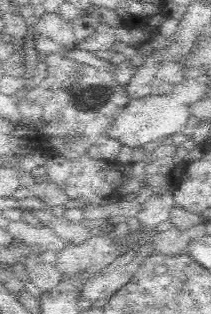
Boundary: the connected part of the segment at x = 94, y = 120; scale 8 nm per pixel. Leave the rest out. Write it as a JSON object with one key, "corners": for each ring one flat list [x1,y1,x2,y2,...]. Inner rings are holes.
{"corners":[[64,52,46,56,45,62,48,67,47,75,38,86,24,92,24,98,29,101,35,101,43,107,42,127,46,135,57,137,63,129,71,129,71,127,78,129,84,135,82,140,77,140,76,142,67,142,66,144,63,144,63,142,51,142,52,153,64,155,71,159,88,153,94,157,116,161,115,157,119,154,122,145,117,140,105,136,105,129,117,117,117,113,121,113,123,107,131,99,123,89,123,86,117,85,115,73,109,69,101,70,91,65,80,64,75,60,70,60,65,57],[69,75,76,77,78,84,65,92,59,88,59,83,63,77,69,77],[97,87,103,87,103,95,87,95,89,89,97,89]]}

